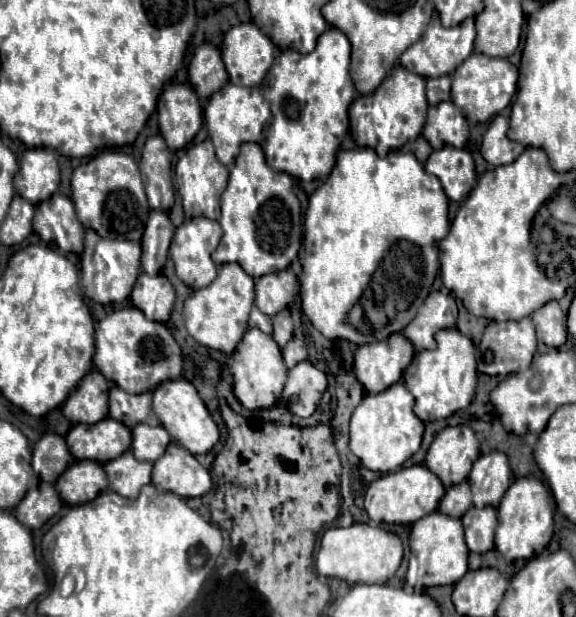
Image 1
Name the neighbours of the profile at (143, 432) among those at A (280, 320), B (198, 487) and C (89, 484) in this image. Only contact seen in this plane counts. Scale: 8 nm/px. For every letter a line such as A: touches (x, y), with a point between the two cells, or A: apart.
A: apart
B: touches (162, 453)
C: apart

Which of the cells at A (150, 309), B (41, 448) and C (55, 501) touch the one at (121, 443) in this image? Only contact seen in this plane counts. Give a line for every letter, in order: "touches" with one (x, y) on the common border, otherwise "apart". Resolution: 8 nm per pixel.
A: apart
B: touches (66, 444)
C: apart

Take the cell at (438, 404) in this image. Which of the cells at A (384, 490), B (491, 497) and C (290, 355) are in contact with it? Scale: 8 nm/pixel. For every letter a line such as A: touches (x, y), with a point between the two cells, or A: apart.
A: apart
B: apart
C: apart

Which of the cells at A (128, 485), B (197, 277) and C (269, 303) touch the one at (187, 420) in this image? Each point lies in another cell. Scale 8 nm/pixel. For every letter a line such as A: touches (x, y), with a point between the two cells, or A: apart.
A: apart
B: apart
C: apart

